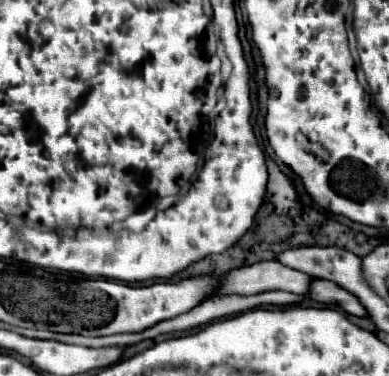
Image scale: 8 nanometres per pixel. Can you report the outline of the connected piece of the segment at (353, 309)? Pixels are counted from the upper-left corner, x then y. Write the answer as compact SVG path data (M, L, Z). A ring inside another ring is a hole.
M315 279L311 283L311 295L309 297L313 301L317 301L317 303L337 305L337 307L341 307L349 315L367 317L367 311L363 307L363 303L359 303L359 299L355 299L355 295L351 295L349 291L343 291L343 287L339 287L337 283Z

